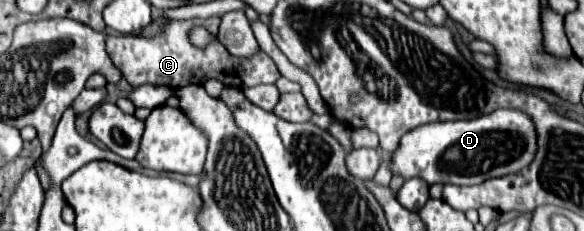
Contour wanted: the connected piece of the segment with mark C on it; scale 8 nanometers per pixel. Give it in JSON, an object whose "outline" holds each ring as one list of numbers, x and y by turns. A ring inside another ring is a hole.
{"outline":[[192,18,192,20,170,20,160,36,156,38,140,38,140,36,120,36,120,34,108,34,106,36,106,52,112,58,114,66,122,72,122,76,128,80,130,86,142,86,142,84,156,84,156,86,168,86,168,88,182,88,188,84,204,84,206,80,218,80,224,86,236,86,236,88,250,88,258,84,274,84,280,78,280,72,274,64,274,60,258,50,254,56,238,58,232,56,224,46,218,42,212,42,206,48,196,48,188,40,188,30,192,26,206,26,212,34,218,32,220,18]]}

